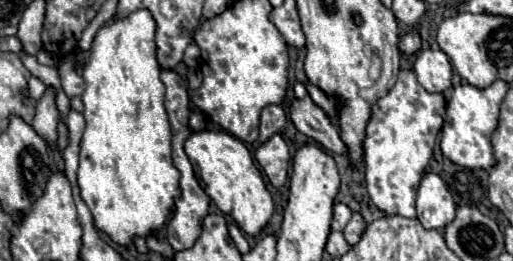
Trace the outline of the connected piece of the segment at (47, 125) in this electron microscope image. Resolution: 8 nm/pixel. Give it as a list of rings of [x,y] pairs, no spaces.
[[[47,87],[41,101],[37,103],[37,113],[33,119],[33,129],[51,145],[57,141],[57,119],[59,119],[59,111],[55,105],[55,89]]]

